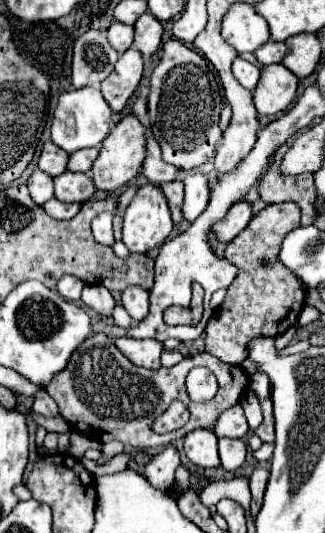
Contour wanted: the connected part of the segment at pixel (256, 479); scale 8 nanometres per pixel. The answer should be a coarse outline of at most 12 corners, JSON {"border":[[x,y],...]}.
{"border":[[254,468],[248,478],[252,492],[252,516],[262,508],[268,470]]}

